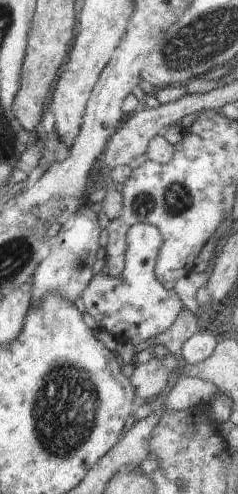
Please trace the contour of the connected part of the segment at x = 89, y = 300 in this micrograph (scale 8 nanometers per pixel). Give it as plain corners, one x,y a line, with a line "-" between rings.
137,224
127,230
127,252
125,268
121,276
101,276
91,278
83,292
85,311
89,313
98,327
111,333
119,342
133,346
151,340
173,326
183,305
174,290
166,290
157,282
153,270
162,240
159,230
149,224

